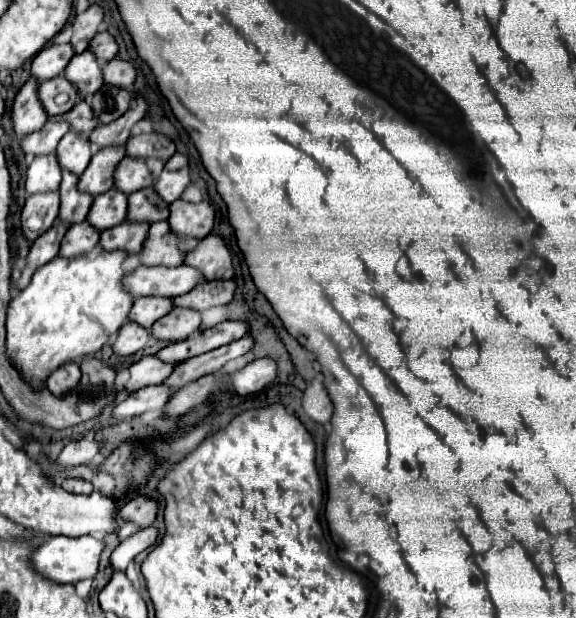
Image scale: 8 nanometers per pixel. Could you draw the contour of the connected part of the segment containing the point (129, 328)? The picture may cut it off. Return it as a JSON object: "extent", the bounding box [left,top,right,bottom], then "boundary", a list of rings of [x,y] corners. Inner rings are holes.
{"extent":[112,322,150,356],"boundary":[[[126,322],[120,330],[116,340],[112,342],[112,350],[118,356],[130,356],[134,352],[138,352],[140,348],[146,346],[146,342],[150,340],[150,332],[142,326],[138,326],[136,322]]]}

